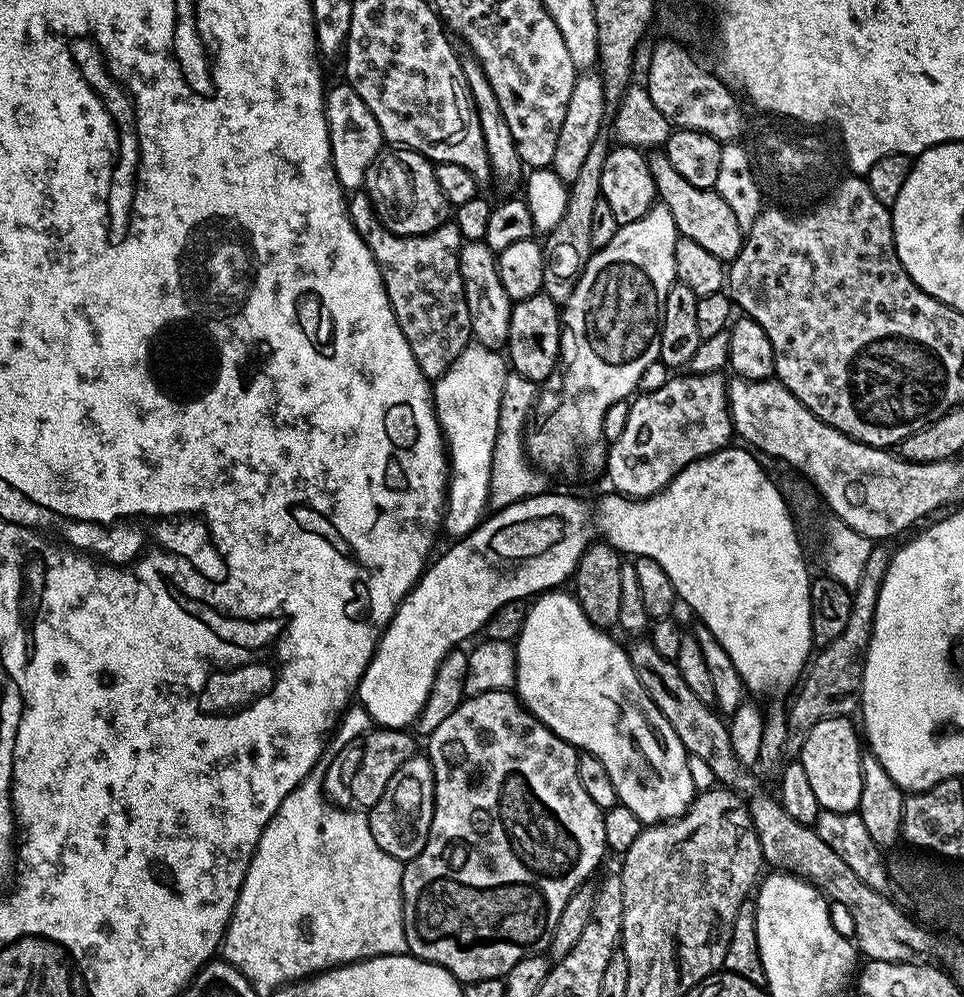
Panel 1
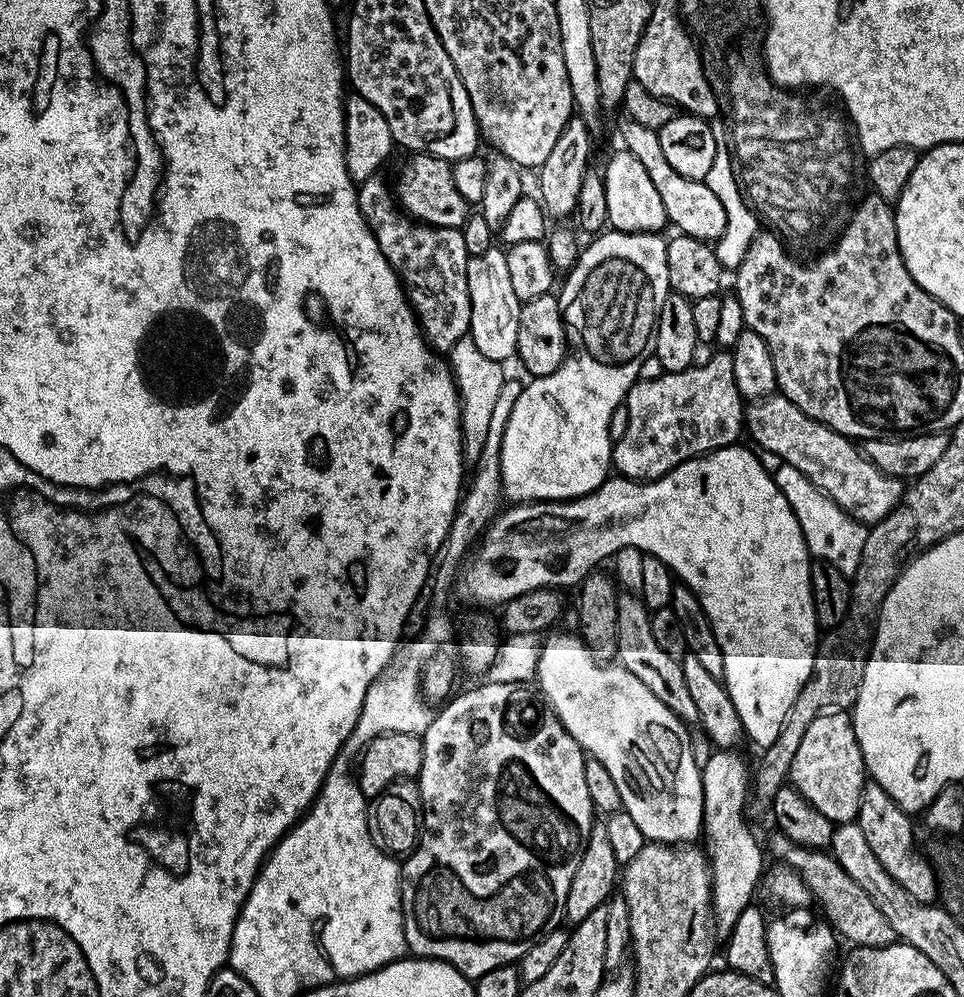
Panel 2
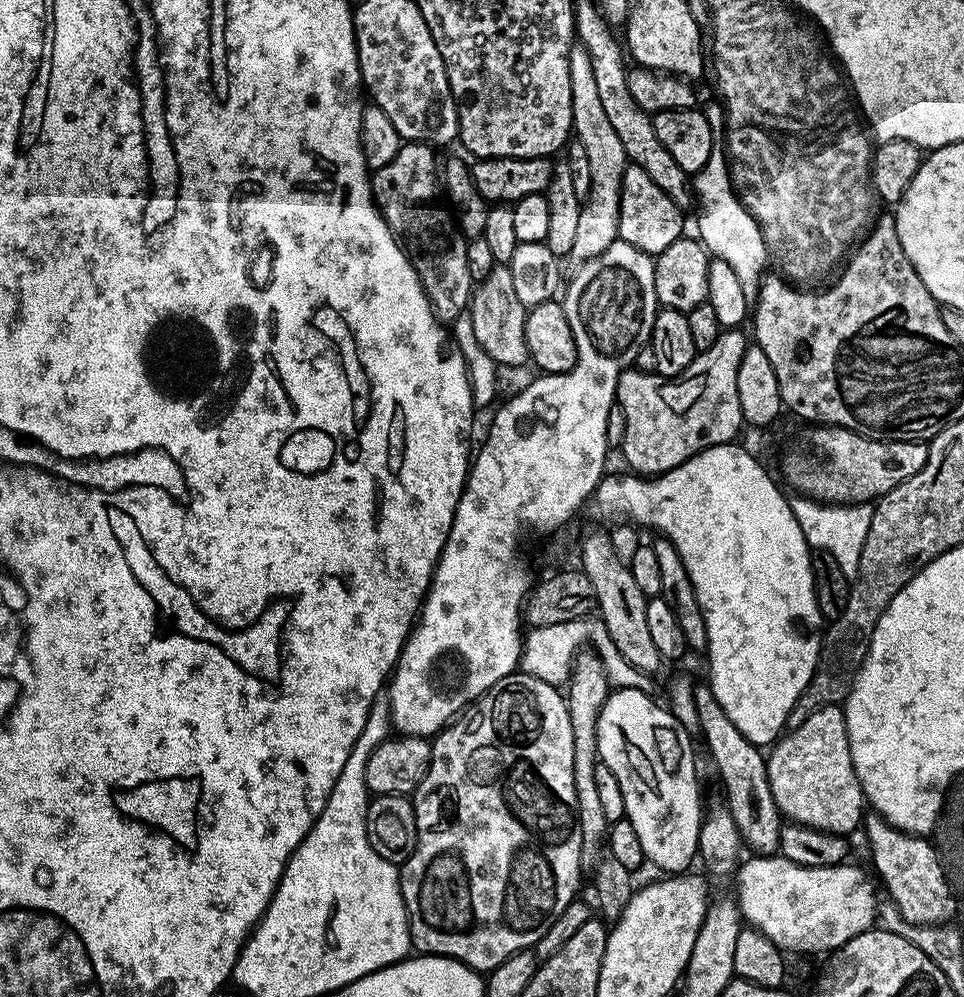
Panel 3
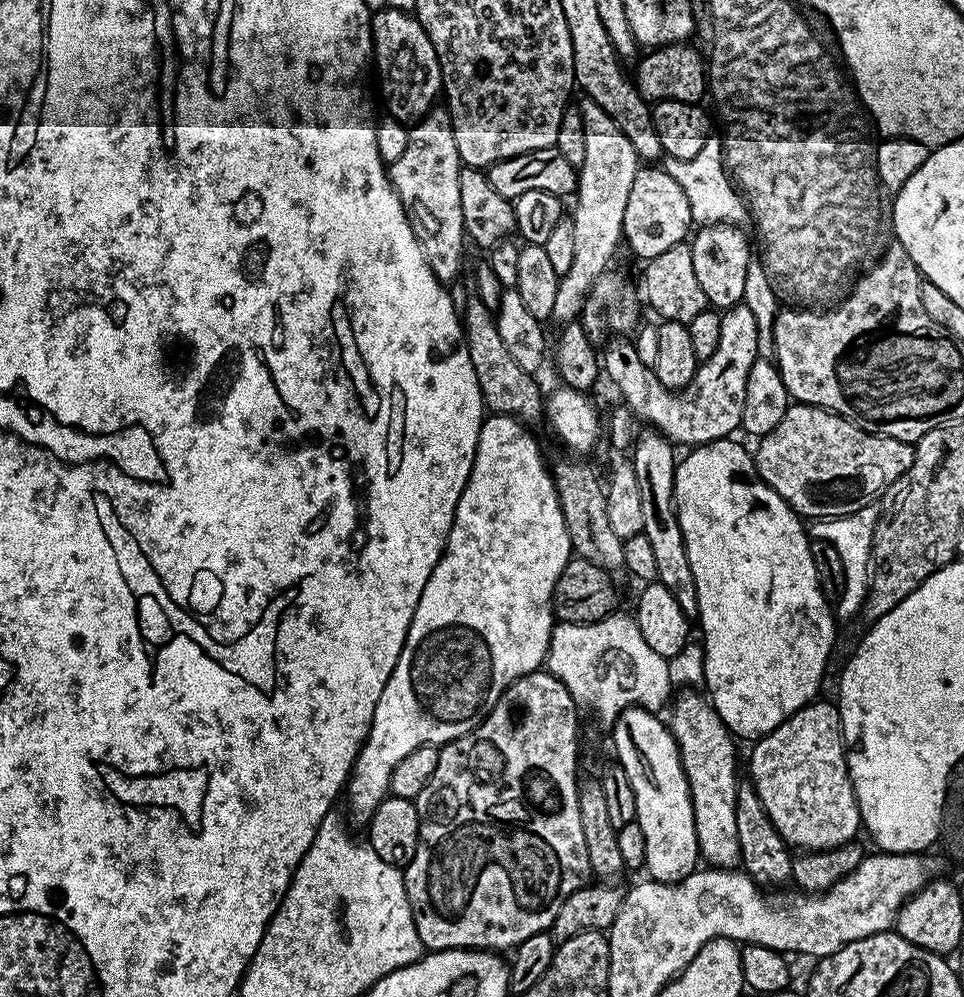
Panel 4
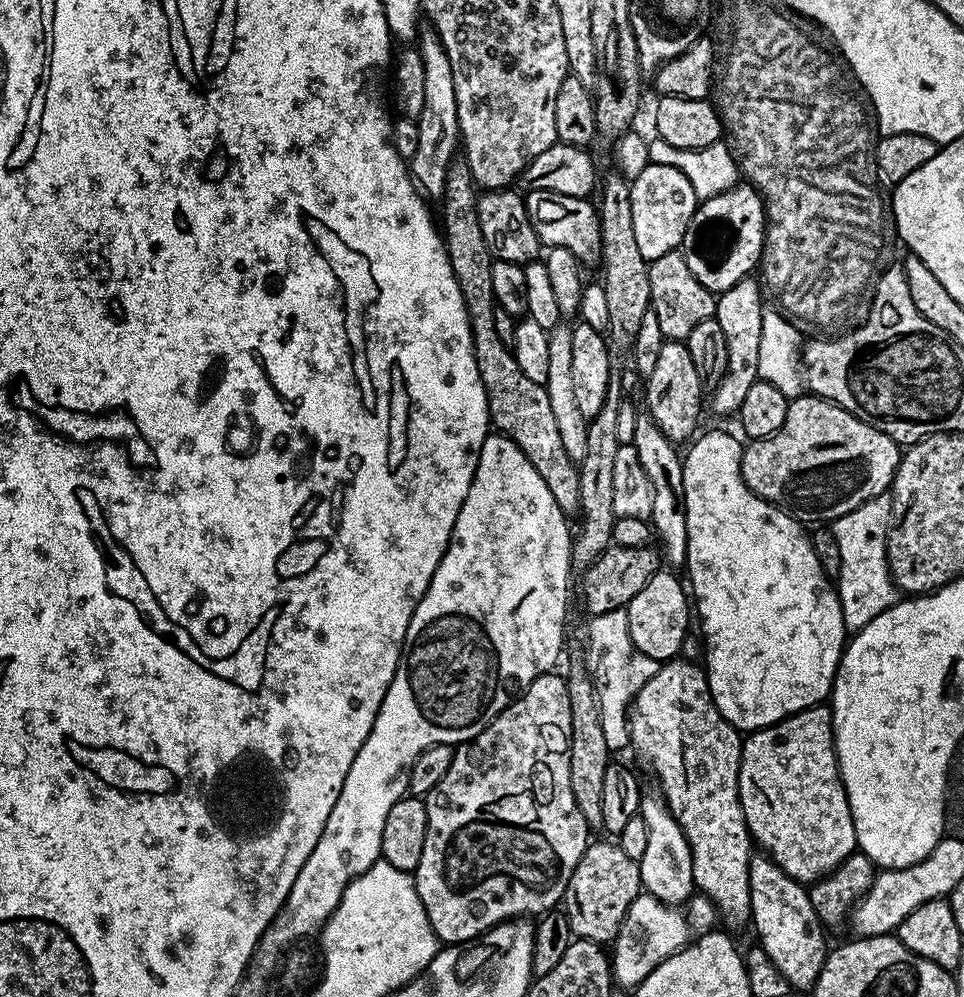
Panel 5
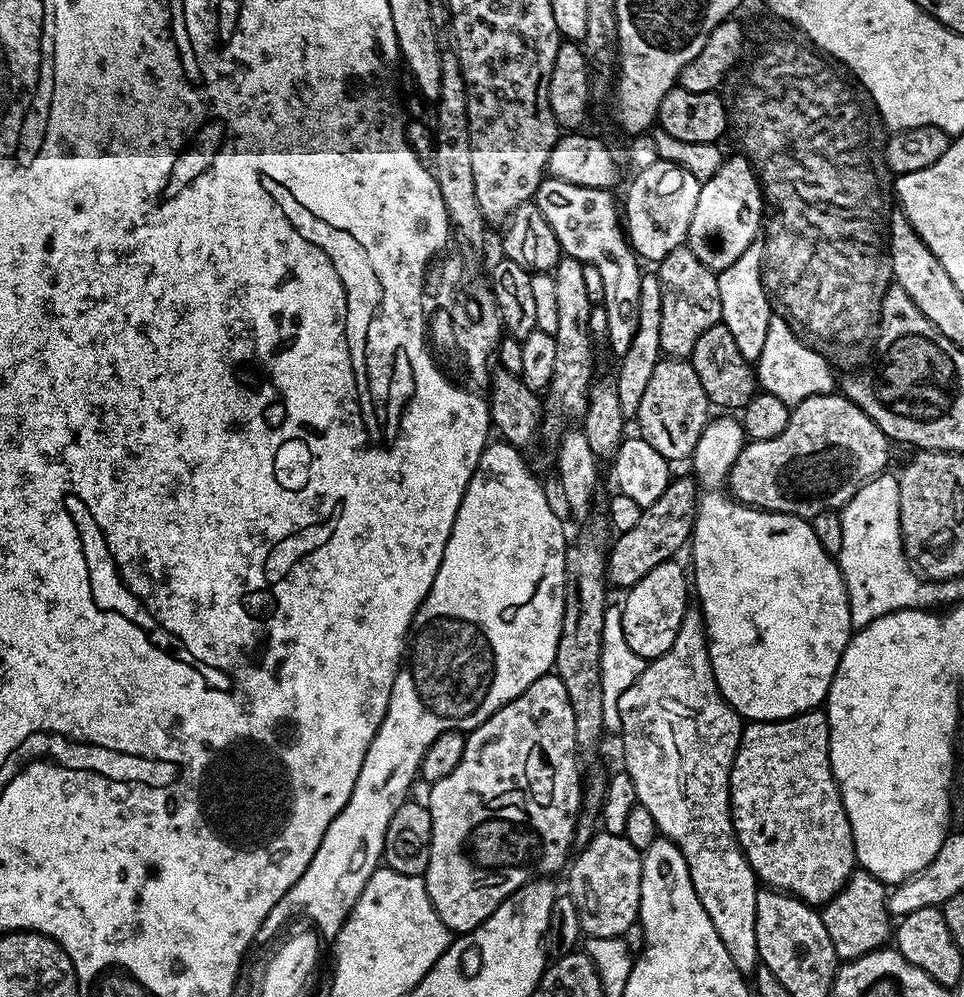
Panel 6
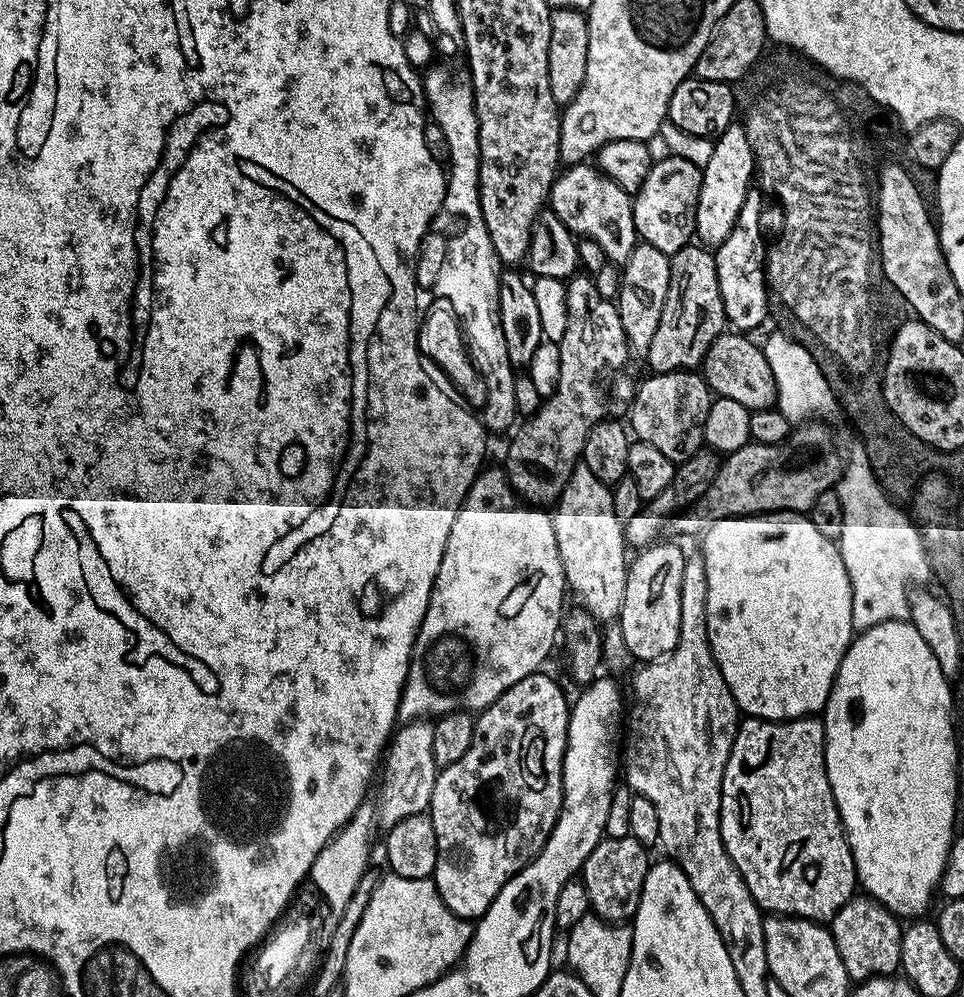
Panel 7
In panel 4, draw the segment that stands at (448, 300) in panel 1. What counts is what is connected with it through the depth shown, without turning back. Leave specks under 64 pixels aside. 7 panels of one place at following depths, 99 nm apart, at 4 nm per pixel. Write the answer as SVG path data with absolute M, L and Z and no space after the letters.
M436 106L426 113L419 124L407 129L404 148L399 149L398 162L387 165L388 181L408 211L412 229L426 254L430 270L448 286L464 264L466 233L462 218L461 162L458 142L454 142L454 126L447 107Z

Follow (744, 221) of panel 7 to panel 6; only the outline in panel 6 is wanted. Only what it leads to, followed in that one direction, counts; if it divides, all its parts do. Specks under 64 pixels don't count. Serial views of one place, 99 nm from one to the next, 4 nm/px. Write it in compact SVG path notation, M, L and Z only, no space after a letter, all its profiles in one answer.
M759 247L747 248L734 262L734 266L727 268L725 272L716 277L718 282L718 294L722 302L722 323L730 330L742 358L749 362L760 359L762 346L766 346L766 330L770 326L770 318L774 315L774 309L764 291L764 277L762 275L762 252Z

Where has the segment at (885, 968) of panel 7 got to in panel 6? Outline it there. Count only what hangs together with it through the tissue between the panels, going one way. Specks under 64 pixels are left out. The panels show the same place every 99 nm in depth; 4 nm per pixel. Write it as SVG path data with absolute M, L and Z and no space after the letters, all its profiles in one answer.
M863 870L853 871L849 880L835 898L819 909L822 926L826 926L826 934L836 951L837 961L857 960L874 950L885 947L894 936L894 920L888 910L888 892L886 886L878 878L874 878Z

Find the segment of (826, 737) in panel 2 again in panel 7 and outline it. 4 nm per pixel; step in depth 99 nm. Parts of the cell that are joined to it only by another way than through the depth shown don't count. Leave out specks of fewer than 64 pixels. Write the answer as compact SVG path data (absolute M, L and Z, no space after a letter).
M815 715L801 716L798 720L762 720L744 718L739 721L736 737L730 750L730 758L722 774L722 790L720 791L720 833L726 854L734 862L734 866L742 874L750 894L756 905L765 913L778 916L799 916L801 920L828 922L846 902L851 900L858 888L856 867L844 827L840 821L840 811L834 802L834 794L830 786L830 778L826 774L826 758L824 757L824 721Z

